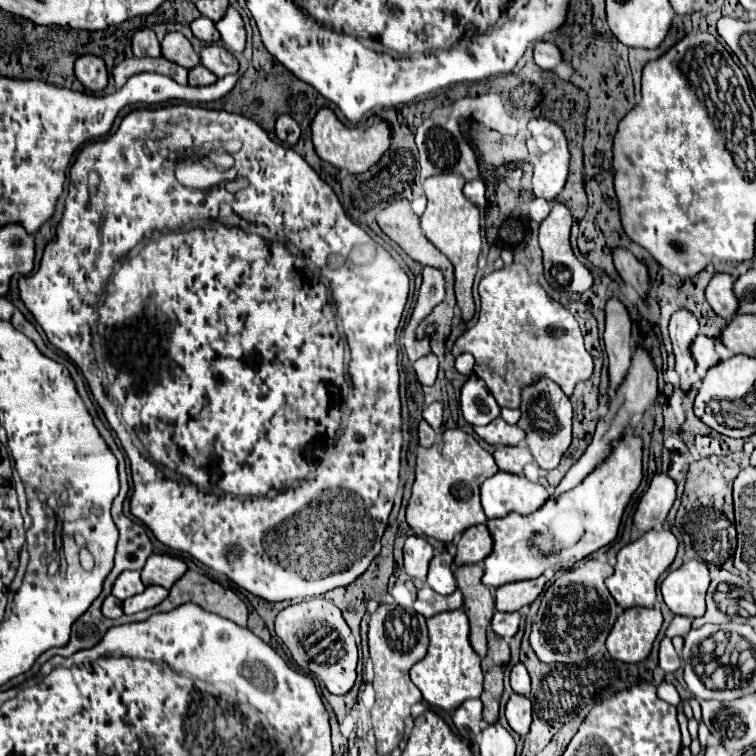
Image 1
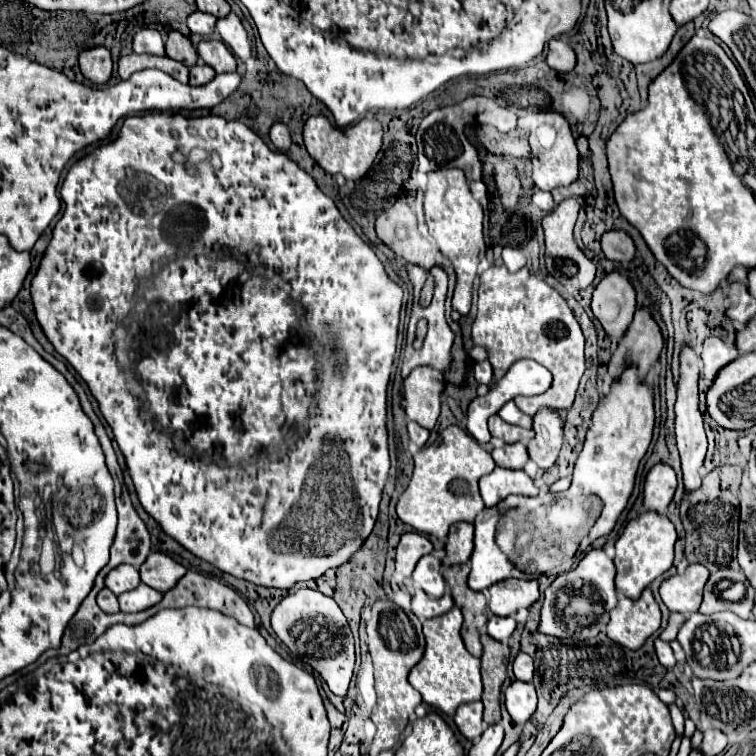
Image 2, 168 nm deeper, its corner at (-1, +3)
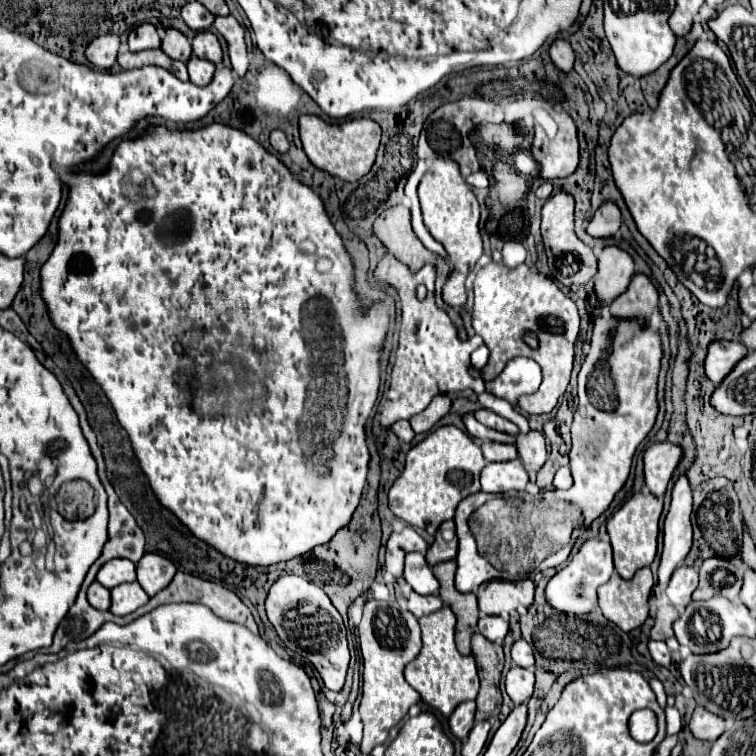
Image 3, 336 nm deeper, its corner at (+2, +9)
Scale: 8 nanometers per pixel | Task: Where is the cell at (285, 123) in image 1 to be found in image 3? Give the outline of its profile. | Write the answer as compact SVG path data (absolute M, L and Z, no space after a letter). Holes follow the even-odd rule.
M276 129L270 133L270 145L278 151L278 153L286 153L288 151L288 139L284 135L284 131Z

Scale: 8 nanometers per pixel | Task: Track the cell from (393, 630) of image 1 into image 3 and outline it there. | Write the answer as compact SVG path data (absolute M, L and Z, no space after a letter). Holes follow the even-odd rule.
M370 599L364 605L364 615L358 625L360 637L360 651L364 657L364 673L362 673L362 701L360 701L360 715L364 723L364 739L362 739L362 753L370 753L376 745L388 739L390 729L400 723L408 709L420 701L416 689L412 689L402 671L406 663L416 659L420 653L420 627L418 619L396 601L374 601Z

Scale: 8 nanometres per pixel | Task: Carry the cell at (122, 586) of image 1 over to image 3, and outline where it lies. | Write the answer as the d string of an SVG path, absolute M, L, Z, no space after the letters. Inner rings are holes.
M112 559L108 561L96 577L106 589L114 589L120 583L136 581L136 565L128 559Z

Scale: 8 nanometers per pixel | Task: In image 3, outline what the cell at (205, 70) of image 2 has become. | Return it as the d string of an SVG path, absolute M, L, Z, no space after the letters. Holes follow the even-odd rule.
M192 55L186 65L188 65L190 81L196 83L196 85L200 85L200 87L206 85L206 83L212 79L214 69L216 69L216 65L208 63L208 59L200 59L200 57L196 57L196 55Z

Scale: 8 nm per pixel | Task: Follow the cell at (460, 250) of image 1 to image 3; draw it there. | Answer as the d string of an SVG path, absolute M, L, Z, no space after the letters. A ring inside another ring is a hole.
M434 159L418 185L418 197L420 197L426 229L432 233L432 237L438 243L444 245L444 249L450 255L450 275L448 281L444 283L442 297L450 307L460 309L466 303L464 281L470 269L474 267L474 263L482 255L482 235L478 229L480 207L476 195L462 179L458 163L452 163L452 159Z

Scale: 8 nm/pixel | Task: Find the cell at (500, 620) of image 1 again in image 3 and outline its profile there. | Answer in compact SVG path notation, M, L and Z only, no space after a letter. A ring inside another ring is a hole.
M480 615L480 621L478 621L478 631L494 641L494 643L502 643L506 633L508 633L508 621L504 621L502 617L494 617L494 615Z

